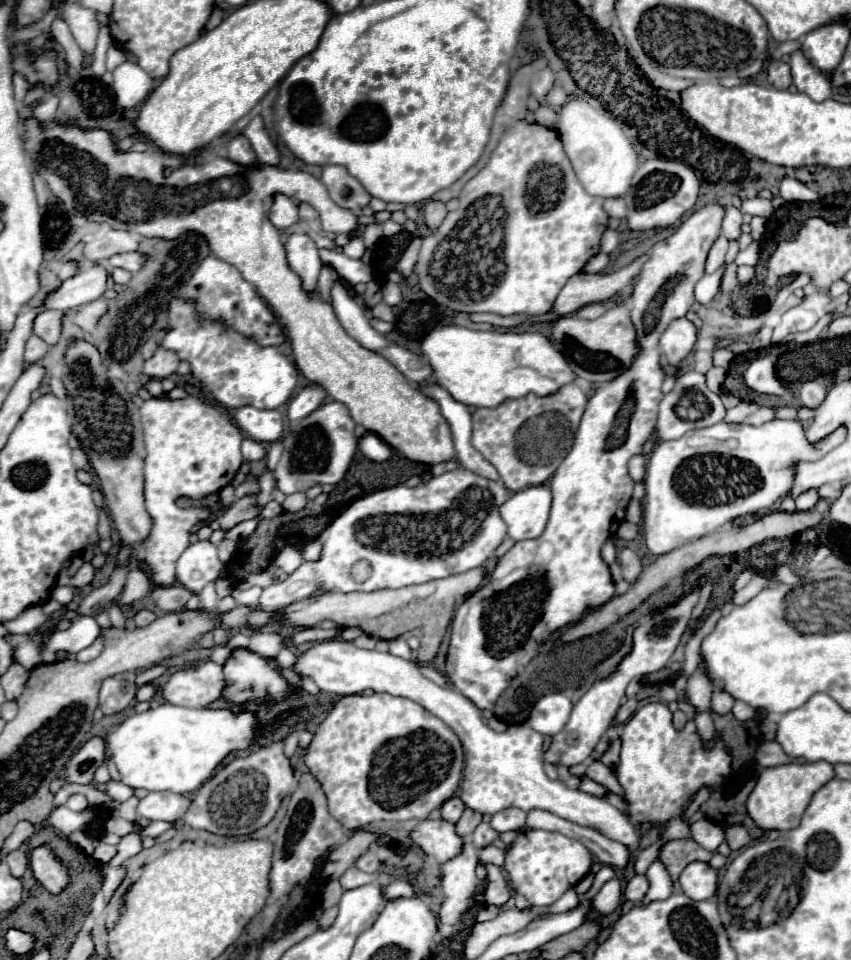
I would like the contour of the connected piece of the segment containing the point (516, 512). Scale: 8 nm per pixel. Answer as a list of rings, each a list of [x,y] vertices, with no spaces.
[[[547,485],[517,491],[503,507],[501,517],[515,541],[537,539],[547,525],[551,509],[551,489]]]

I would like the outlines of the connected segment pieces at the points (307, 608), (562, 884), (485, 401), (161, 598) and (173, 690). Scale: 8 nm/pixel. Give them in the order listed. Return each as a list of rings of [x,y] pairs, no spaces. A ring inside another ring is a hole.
[[[477,567],[459,575],[429,581],[423,585],[403,587],[397,591],[385,589],[373,593],[323,593],[319,597],[309,597],[301,603],[289,605],[285,609],[285,621],[295,627],[311,627],[329,619],[339,627],[357,625],[367,631],[367,635],[377,639],[395,639],[419,627],[447,627],[453,617],[457,599],[475,593],[485,579],[485,573],[485,567]]]
[[[529,829],[519,833],[515,841],[505,849],[505,871],[509,875],[511,899],[503,909],[515,905],[515,895],[523,895],[531,907],[553,905],[567,889],[575,887],[583,877],[589,875],[593,865],[593,853],[577,839],[565,837],[563,833]]]
[[[437,325],[421,339],[421,353],[433,367],[433,381],[445,387],[453,399],[473,407],[497,407],[505,399],[525,397],[527,393],[549,395],[557,387],[575,379],[565,363],[565,357],[549,343],[541,333],[517,333],[517,331],[477,331],[459,325]]]
[[[171,585],[171,587],[155,587],[155,599],[159,609],[169,611],[169,613],[179,613],[185,609],[187,601],[191,599],[191,591],[181,587],[181,585]]]
[[[213,659],[201,663],[199,667],[177,671],[163,685],[163,695],[171,705],[181,707],[207,707],[211,701],[219,699],[223,687],[221,665]]]

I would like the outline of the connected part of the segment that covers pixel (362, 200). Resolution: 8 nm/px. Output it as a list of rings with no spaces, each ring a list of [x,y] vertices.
[[[325,165],[321,175],[323,185],[327,187],[329,197],[343,209],[349,211],[361,211],[369,207],[371,195],[365,191],[365,187],[353,179],[345,167],[341,165]]]

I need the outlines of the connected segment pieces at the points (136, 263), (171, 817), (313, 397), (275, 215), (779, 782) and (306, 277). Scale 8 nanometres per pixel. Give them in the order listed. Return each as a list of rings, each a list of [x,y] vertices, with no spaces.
[[[121,253],[107,259],[107,265],[127,269],[129,273],[137,273],[141,269],[141,263],[145,263],[145,257],[141,253]]]
[[[149,793],[147,797],[143,797],[137,805],[137,815],[145,817],[149,821],[161,819],[161,821],[175,821],[177,817],[181,817],[187,807],[189,807],[189,799],[185,795],[175,795],[175,793]]]
[[[305,387],[291,403],[289,403],[289,409],[287,409],[287,417],[289,421],[299,421],[299,419],[305,419],[309,413],[313,413],[321,401],[325,399],[325,391],[321,387]]]
[[[275,195],[275,203],[271,207],[269,219],[277,229],[289,229],[299,219],[297,217],[297,203],[285,195]]]
[[[827,761],[785,763],[785,765],[779,765],[779,767],[765,767],[765,769],[759,771],[757,785],[747,799],[747,813],[751,815],[755,825],[763,831],[793,829],[801,821],[801,815],[803,815],[805,807],[809,805],[813,793],[819,791],[833,777],[835,777],[833,765],[827,763]]]
[[[291,233],[285,239],[285,251],[289,267],[303,279],[303,287],[307,291],[313,291],[321,269],[319,249],[313,239],[309,239],[305,233]]]

